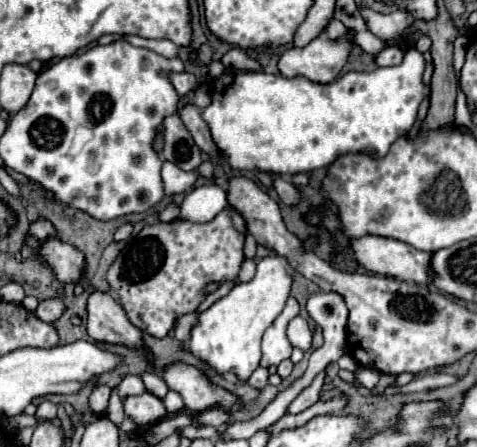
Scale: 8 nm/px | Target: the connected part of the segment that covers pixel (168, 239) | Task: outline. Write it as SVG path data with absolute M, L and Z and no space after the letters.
M231 210L219 212L211 222L195 224L187 220L173 220L173 222L157 222L153 226L145 226L135 238L127 242L121 250L117 260L111 264L107 272L107 282L119 294L119 302L127 312L129 320L147 334L155 338L163 338L171 332L175 318L183 314L191 314L199 308L205 300L205 288L211 282L225 282L237 280L243 256L243 242L245 234L239 232L231 222Z

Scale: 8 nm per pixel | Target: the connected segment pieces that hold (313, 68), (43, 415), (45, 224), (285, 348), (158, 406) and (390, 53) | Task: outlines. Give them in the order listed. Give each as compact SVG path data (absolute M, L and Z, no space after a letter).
M347 30L343 38L329 40L327 36L319 36L309 42L305 48L289 48L279 58L279 72L285 78L305 76L319 84L329 84L337 78L343 64L349 58L353 48L353 30Z
M50 401L42 402L35 413L40 423L51 420L57 416L57 406Z
M38 219L31 223L28 234L38 239L45 239L48 236L55 235L55 227L47 219Z
M289 298L283 312L275 318L275 322L265 330L263 334L263 358L261 358L261 366L277 366L281 360L291 356L291 342L287 340L287 324L291 318L295 318L299 314L299 304L295 298Z
M145 392L141 396L127 396L123 406L125 406L125 416L133 418L137 424L153 424L159 418L167 416L163 402L151 392Z
M385 46L375 56L375 66L397 66L403 60L403 50L399 46Z

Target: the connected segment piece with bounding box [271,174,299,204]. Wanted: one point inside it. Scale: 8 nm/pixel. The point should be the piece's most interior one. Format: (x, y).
(287, 192)

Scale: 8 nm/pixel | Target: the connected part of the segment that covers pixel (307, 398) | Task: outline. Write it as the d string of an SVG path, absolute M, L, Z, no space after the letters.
M321 372L315 380L313 380L313 384L305 390L305 392L301 392L293 402L291 402L291 406L289 406L289 414L299 414L299 412L303 412L303 410L307 410L309 406L313 406L317 400L319 400L319 390L321 390L321 386L323 386L323 376L325 376L325 372Z

